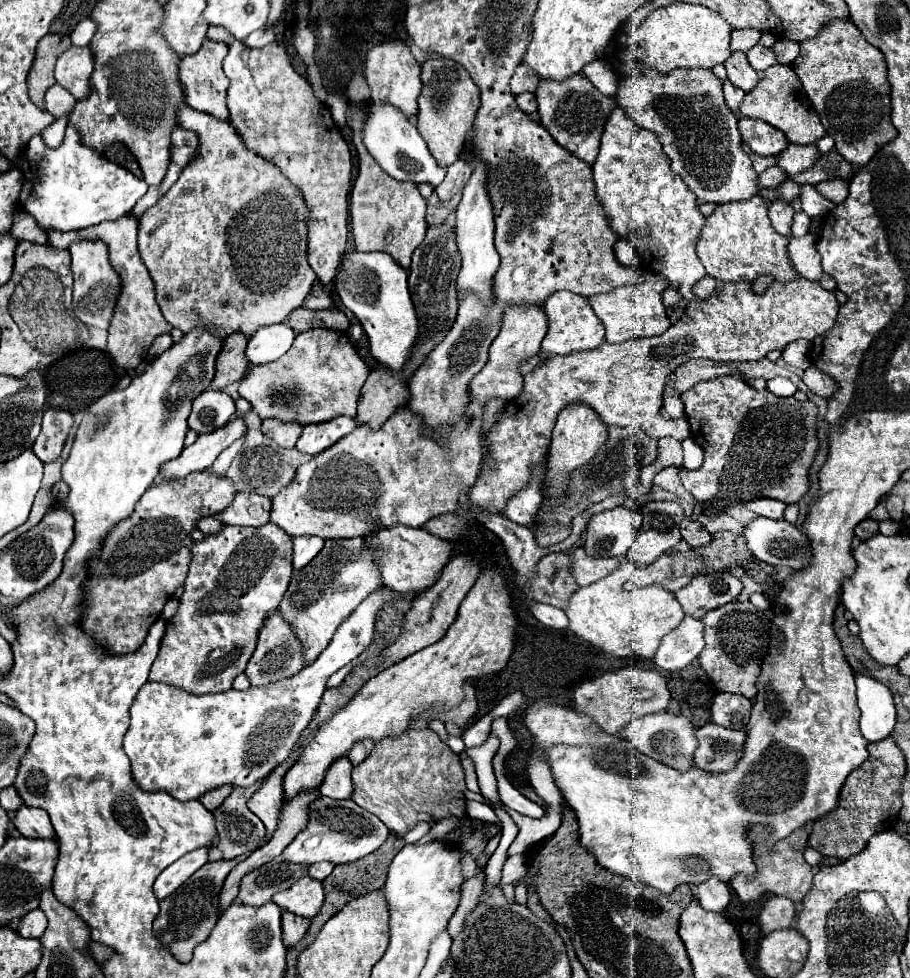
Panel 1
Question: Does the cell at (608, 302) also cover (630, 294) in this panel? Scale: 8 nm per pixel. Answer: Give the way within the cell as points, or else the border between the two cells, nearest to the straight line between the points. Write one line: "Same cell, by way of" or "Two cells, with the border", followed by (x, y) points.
Same cell, by way of (618, 298)

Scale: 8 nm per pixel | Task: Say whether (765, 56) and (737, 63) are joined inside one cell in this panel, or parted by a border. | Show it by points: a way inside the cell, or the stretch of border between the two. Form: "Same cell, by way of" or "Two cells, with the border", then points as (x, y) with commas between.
Two cells, with the border (746, 54), (749, 65), (751, 65), (751, 67), (753, 67), (753, 69), (755, 69), (755, 71), (758, 73)

